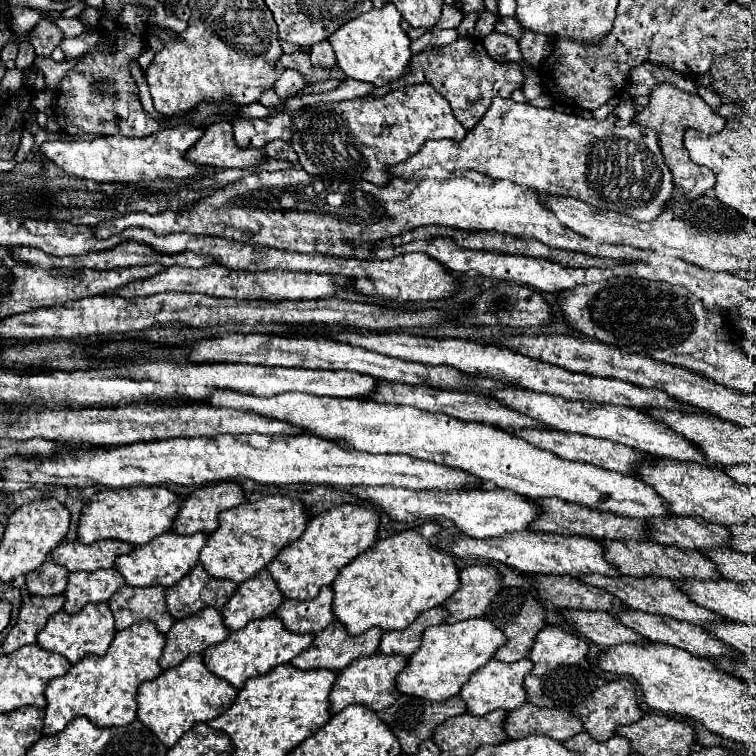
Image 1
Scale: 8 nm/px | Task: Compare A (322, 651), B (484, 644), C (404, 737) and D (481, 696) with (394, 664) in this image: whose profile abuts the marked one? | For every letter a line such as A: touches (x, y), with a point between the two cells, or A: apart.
A: touches (357, 658)
B: touches (399, 675)
C: touches (391, 705)
D: apart

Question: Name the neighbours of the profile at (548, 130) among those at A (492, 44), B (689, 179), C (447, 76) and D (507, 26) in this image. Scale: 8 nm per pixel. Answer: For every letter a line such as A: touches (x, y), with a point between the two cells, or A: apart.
A: apart
B: touches (661, 153)
C: touches (487, 110)
D: apart

